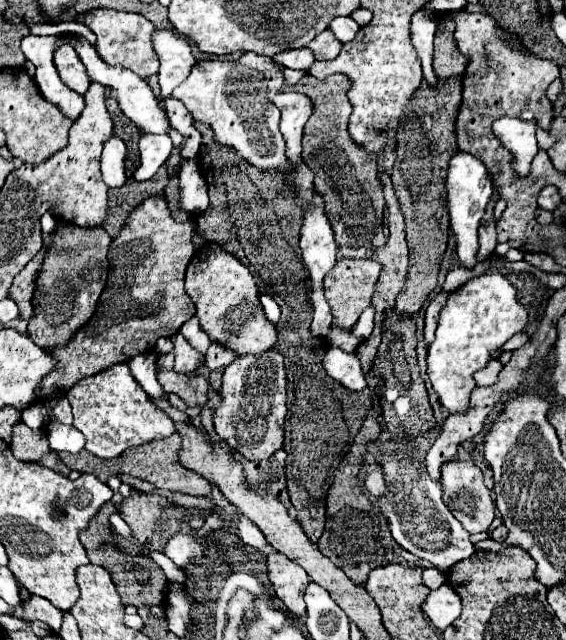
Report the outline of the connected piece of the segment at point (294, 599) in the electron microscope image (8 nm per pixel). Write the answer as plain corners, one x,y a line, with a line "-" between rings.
281,553
267,555
267,569
277,597
289,607
291,615
305,619
303,595
309,585
309,575
305,573
305,569

